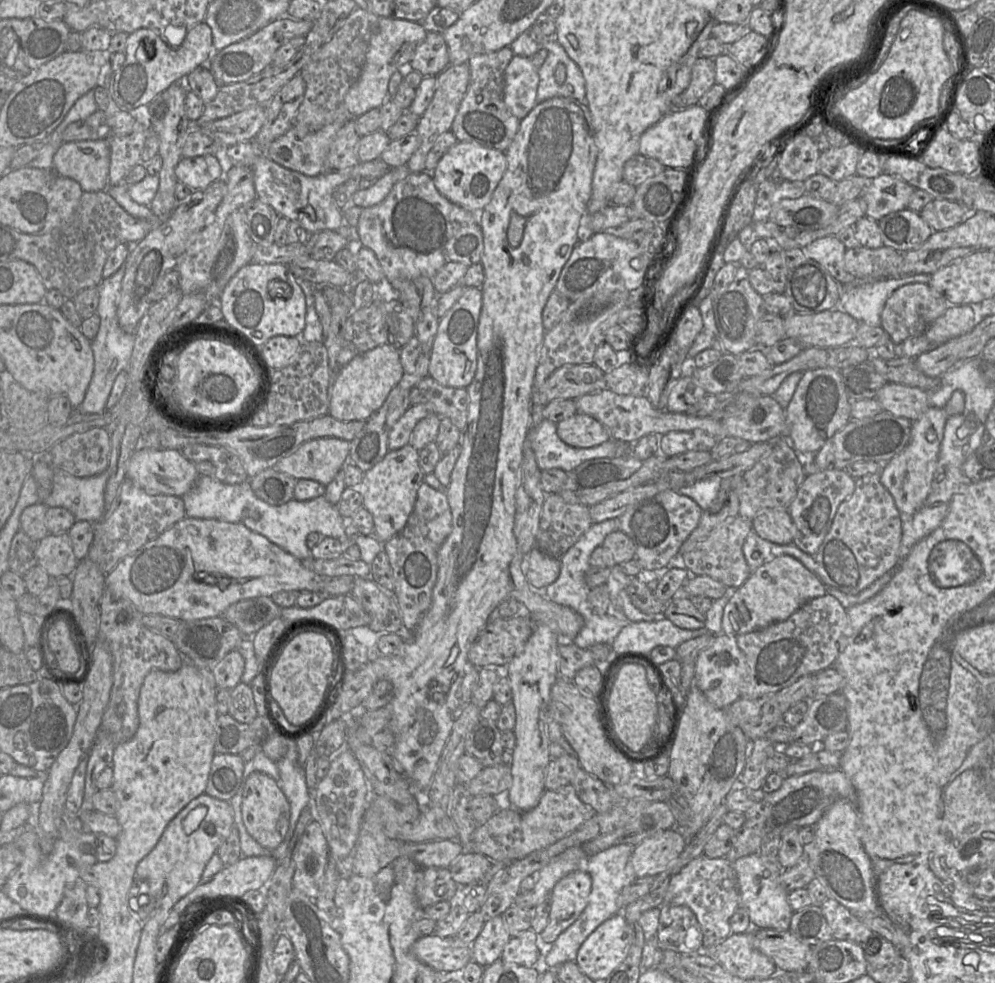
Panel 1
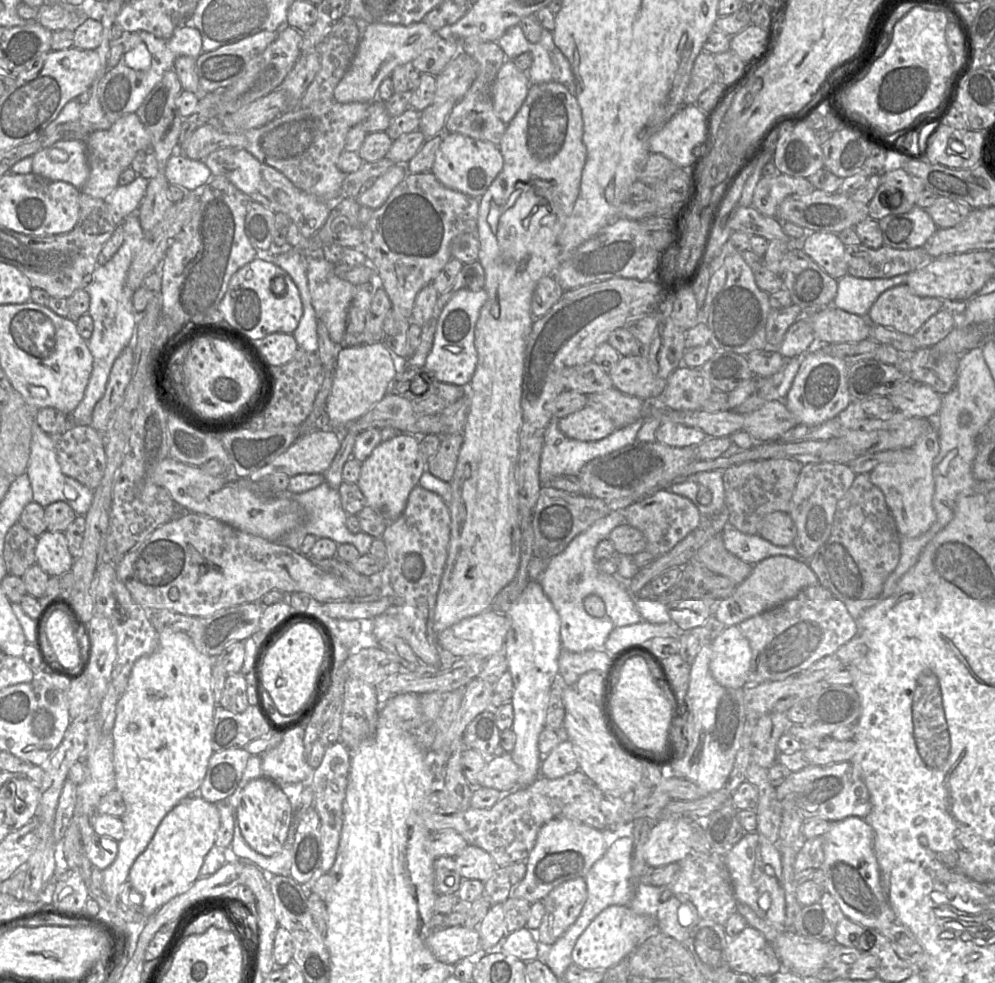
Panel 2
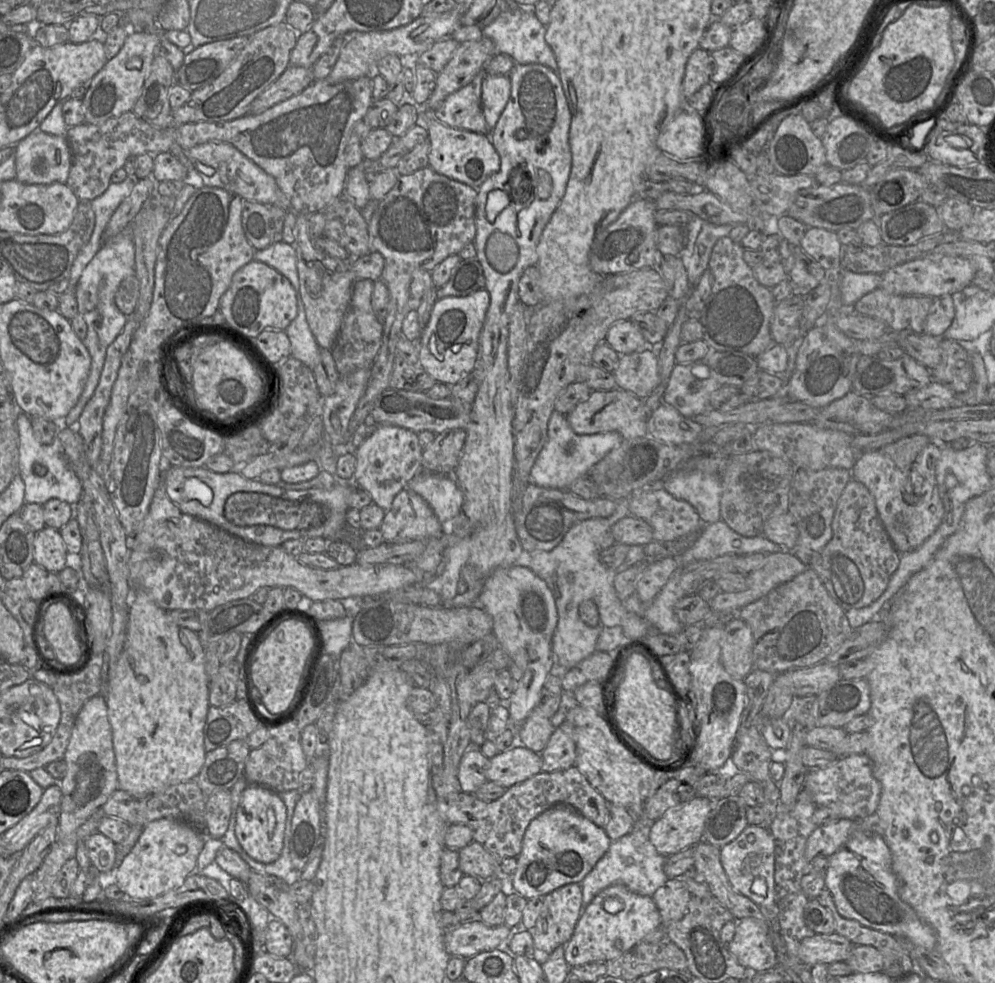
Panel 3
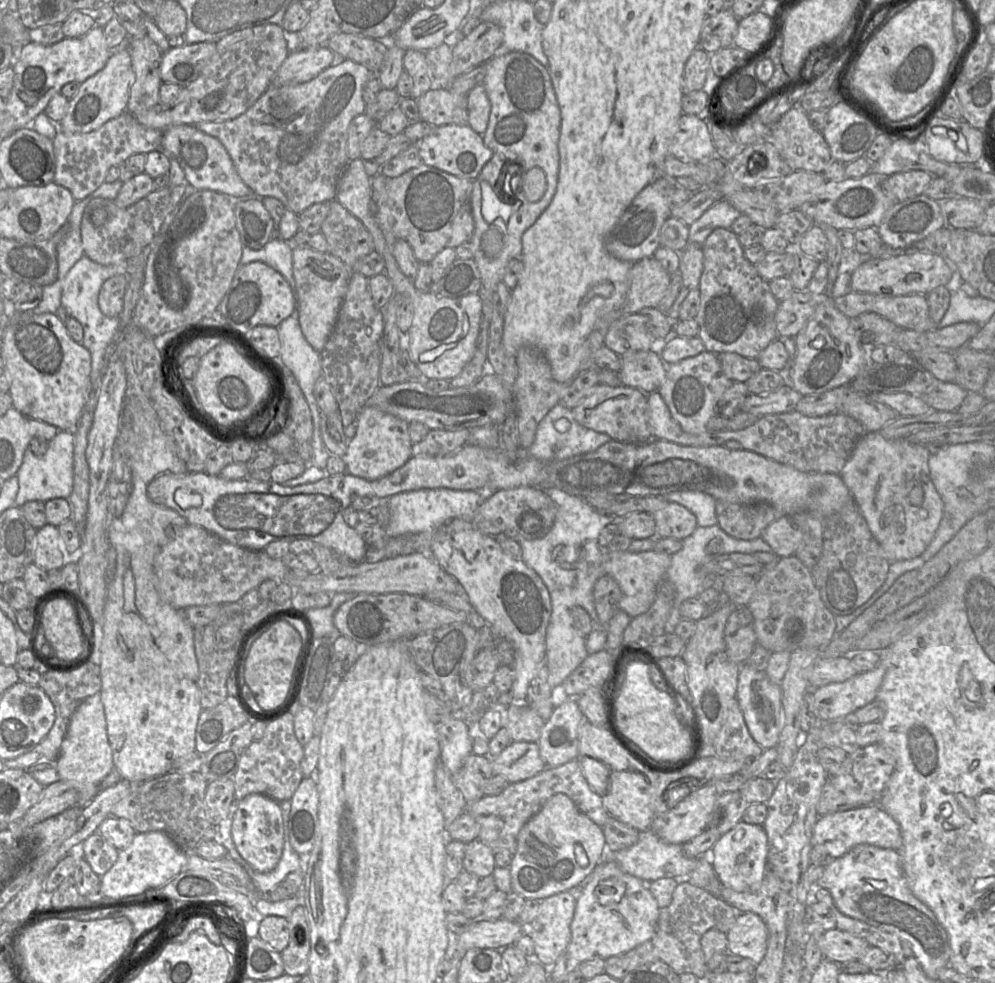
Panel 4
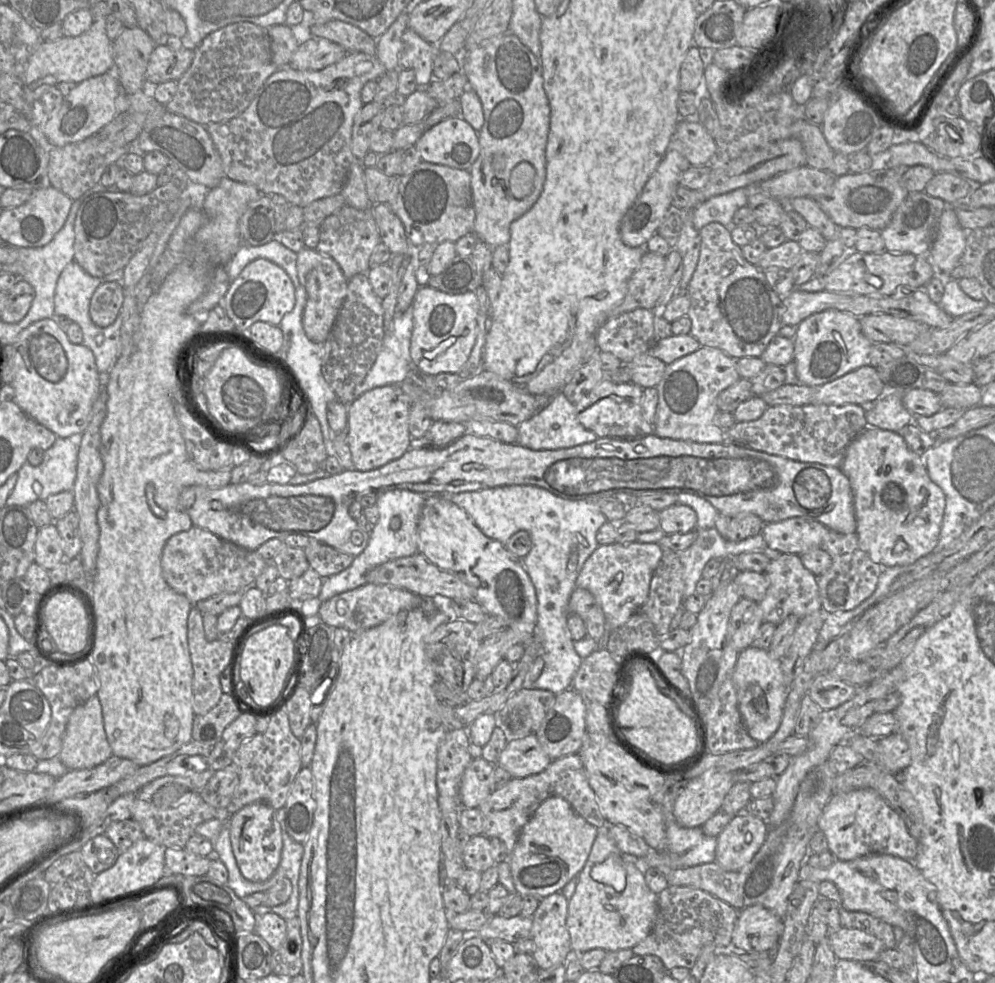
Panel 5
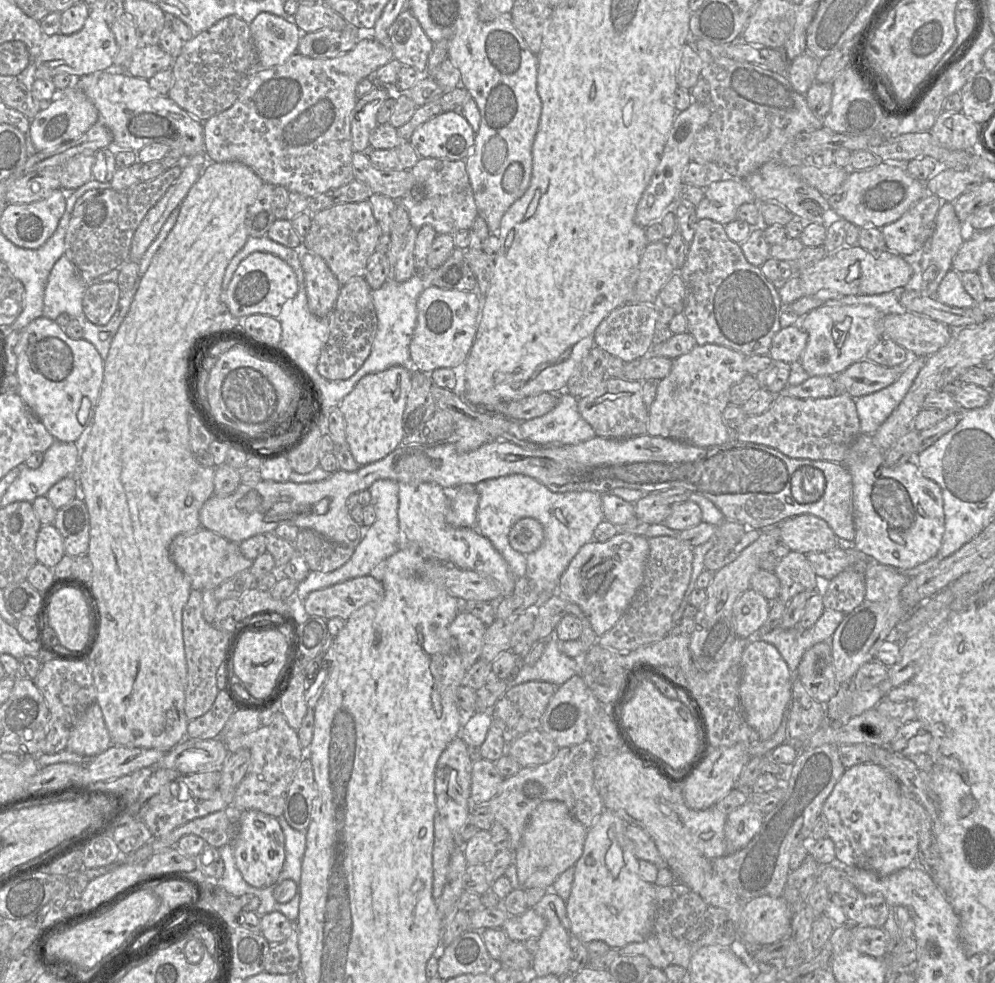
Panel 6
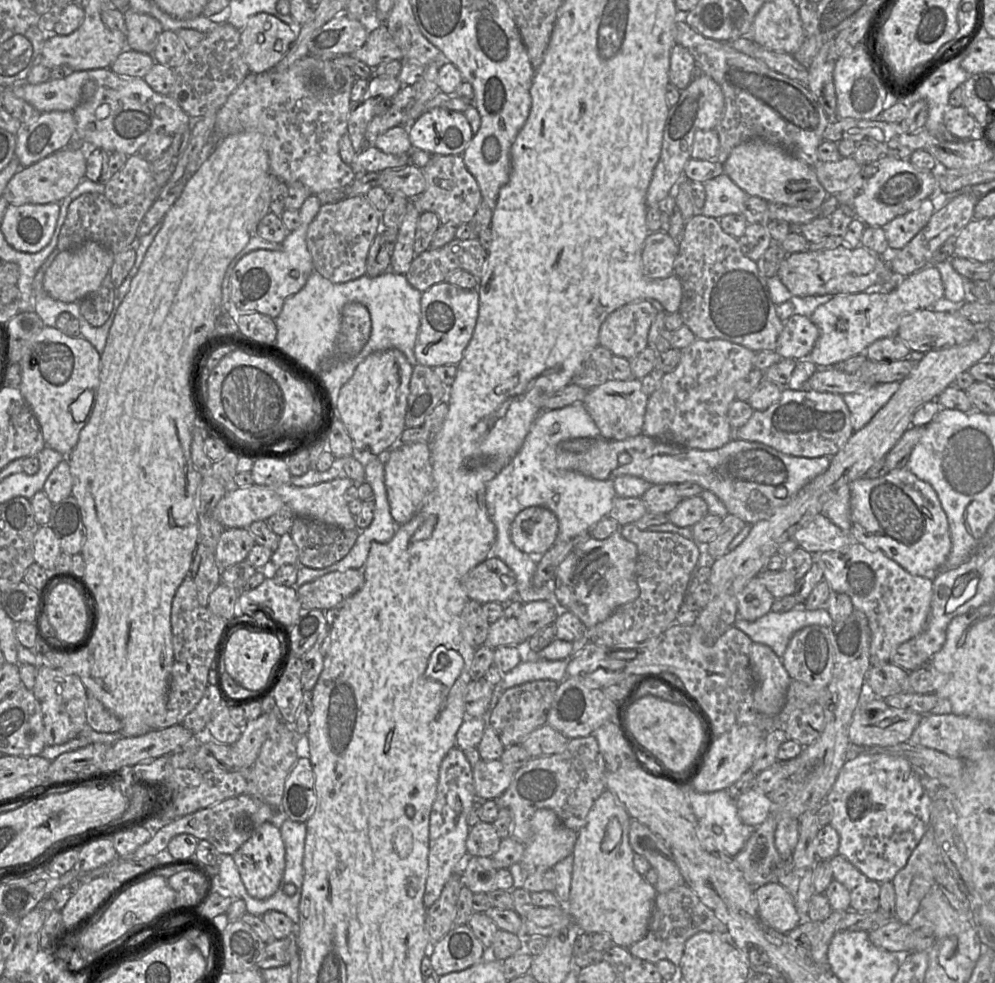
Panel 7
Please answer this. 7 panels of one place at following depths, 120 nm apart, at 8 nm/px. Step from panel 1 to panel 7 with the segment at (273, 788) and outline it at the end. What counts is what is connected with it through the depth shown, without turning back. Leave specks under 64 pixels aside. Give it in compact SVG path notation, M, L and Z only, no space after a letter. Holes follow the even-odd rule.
M275 823L261 824L232 856L251 897L264 900L276 892L285 869L285 844L280 829Z

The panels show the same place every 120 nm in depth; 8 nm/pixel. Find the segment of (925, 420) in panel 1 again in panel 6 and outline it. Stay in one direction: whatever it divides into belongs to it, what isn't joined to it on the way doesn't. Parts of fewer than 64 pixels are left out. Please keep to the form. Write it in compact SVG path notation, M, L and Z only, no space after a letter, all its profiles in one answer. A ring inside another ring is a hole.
M872 435L857 438L843 462L852 477L853 519L855 538L853 546L871 560L899 571L912 569L938 554L945 532L943 496L939 485L923 476L915 461L895 468L884 465L884 455L872 443Z

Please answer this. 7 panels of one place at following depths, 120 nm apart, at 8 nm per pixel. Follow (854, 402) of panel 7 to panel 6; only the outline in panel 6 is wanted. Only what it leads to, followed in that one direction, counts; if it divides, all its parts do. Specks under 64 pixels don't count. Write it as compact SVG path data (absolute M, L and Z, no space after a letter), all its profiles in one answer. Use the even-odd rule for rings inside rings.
M907 353L907 359L903 365L892 367L900 368L901 373L900 377L893 384L875 393L855 399L857 414L860 421L860 434L872 435L875 433L901 403L927 359L915 357L915 355Z

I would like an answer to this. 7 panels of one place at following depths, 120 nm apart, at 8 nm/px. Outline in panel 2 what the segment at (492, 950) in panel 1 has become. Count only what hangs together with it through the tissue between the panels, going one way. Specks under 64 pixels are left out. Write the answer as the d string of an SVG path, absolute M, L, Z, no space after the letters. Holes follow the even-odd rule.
M504 904L492 905L478 926L481 953L491 951L502 943L507 935Z

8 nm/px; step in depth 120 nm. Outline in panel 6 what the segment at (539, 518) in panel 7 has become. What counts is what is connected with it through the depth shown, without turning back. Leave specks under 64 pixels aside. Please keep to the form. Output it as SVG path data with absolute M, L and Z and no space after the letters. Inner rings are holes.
M531 517L518 520L509 532L512 548L524 555L536 551L544 540L544 529L541 523Z

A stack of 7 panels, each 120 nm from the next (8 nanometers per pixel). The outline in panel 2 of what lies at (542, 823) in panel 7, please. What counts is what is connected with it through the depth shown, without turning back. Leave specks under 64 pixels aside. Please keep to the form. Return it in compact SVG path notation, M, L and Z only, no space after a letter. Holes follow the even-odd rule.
M567 818L550 820L539 830L535 846L526 859L526 875L513 887L511 896L534 903L543 900L565 881L585 878L591 867L605 854L609 843L610 836L605 831Z

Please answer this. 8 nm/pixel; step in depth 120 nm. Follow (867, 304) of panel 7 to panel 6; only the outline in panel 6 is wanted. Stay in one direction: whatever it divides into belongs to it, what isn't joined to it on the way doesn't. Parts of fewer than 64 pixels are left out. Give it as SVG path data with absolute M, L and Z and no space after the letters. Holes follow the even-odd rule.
M943 203L936 215L932 236L928 240L928 251L938 268L938 275L930 283L923 281L921 292L935 296L940 282L952 269L952 259L964 242L961 228L962 223L955 214L953 203ZM838 305L818 307L803 318L799 324L807 333L808 341L800 358L804 370L811 376L837 376L853 363L866 358L868 351L883 337L883 317L885 315L869 305Z

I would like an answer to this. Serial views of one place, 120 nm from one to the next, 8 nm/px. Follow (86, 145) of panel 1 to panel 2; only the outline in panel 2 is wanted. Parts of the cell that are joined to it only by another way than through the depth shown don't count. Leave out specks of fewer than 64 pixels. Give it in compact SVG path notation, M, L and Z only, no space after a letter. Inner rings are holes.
M58 141L32 158L32 173L46 179L65 181L81 190L89 177L84 141Z

